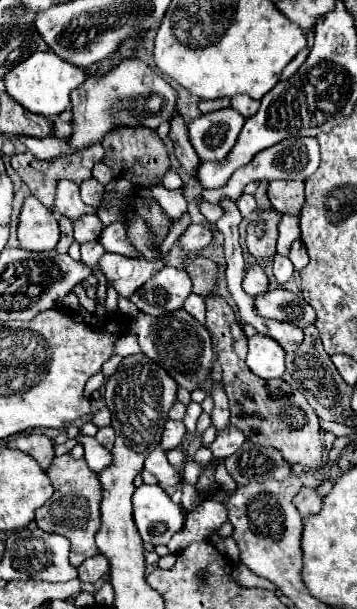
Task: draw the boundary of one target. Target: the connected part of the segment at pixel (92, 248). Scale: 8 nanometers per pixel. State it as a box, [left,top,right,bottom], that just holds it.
[80,240,106,280]

